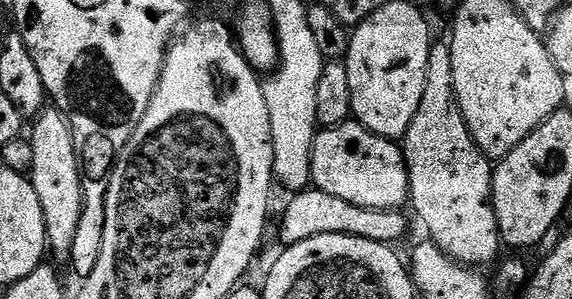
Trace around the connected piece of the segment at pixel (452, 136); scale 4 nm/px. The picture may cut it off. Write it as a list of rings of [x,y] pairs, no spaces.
[[[433,44],[430,51],[430,59],[426,63],[426,91],[422,91],[422,103],[418,103],[418,112],[415,113],[414,119],[410,123],[410,127],[406,131],[406,135],[402,138],[402,148],[404,150],[404,162],[408,168],[408,191],[410,194],[410,209],[416,212],[416,217],[422,224],[428,228],[427,236],[454,261],[459,262],[467,267],[482,267],[480,265],[488,265],[502,250],[502,242],[500,240],[500,232],[498,231],[498,223],[496,222],[496,212],[492,206],[492,171],[493,162],[484,156],[482,150],[474,143],[474,139],[470,135],[470,131],[466,127],[466,119],[462,115],[462,111],[456,102],[456,92],[452,84],[454,83],[454,59],[452,58],[452,50],[447,44]]]

